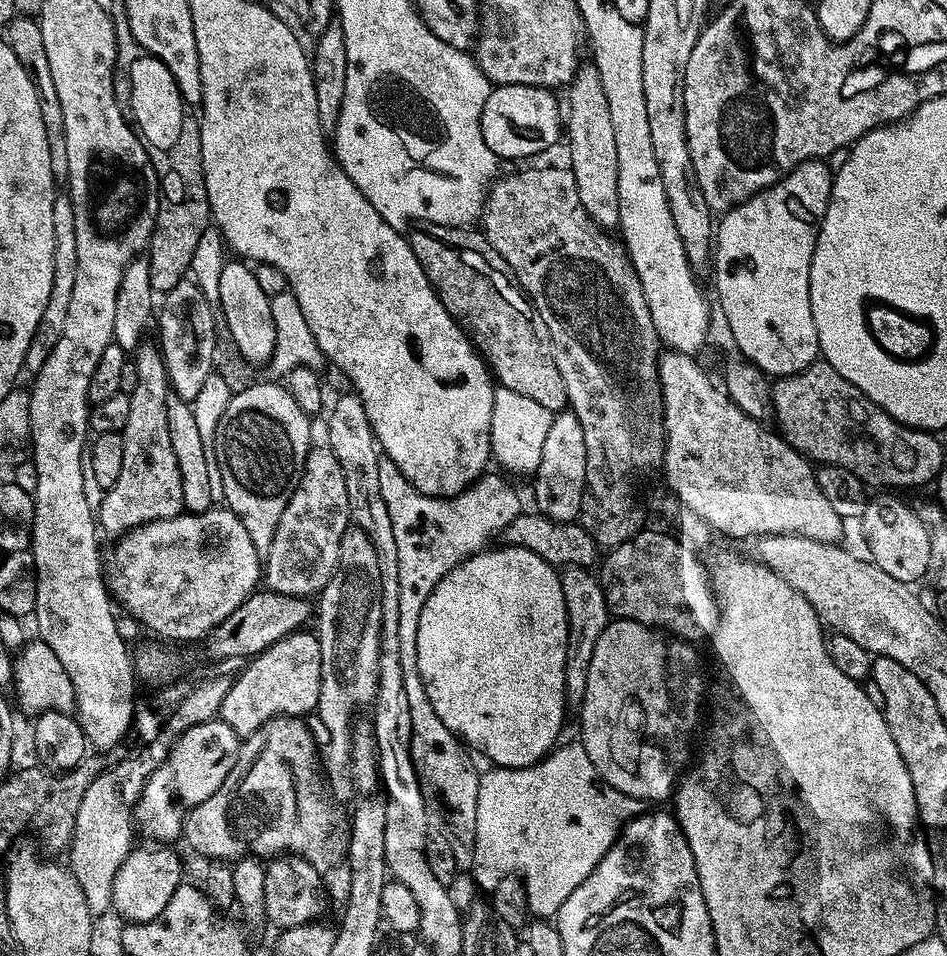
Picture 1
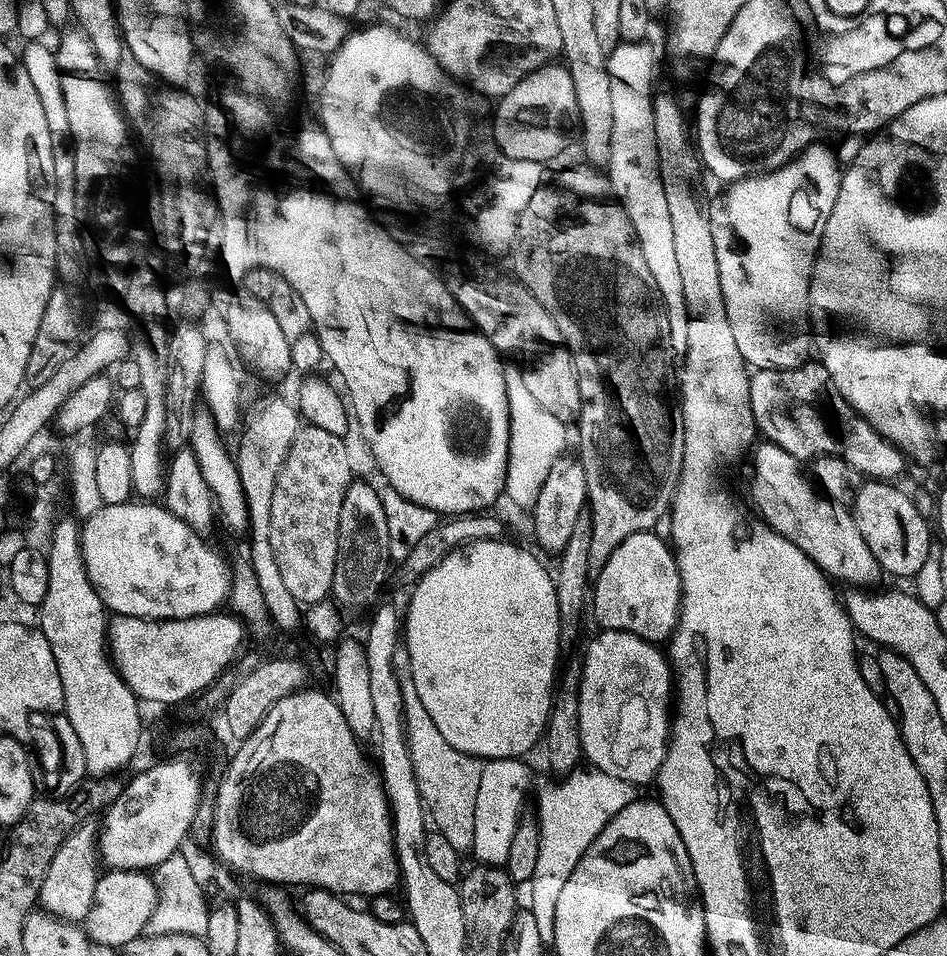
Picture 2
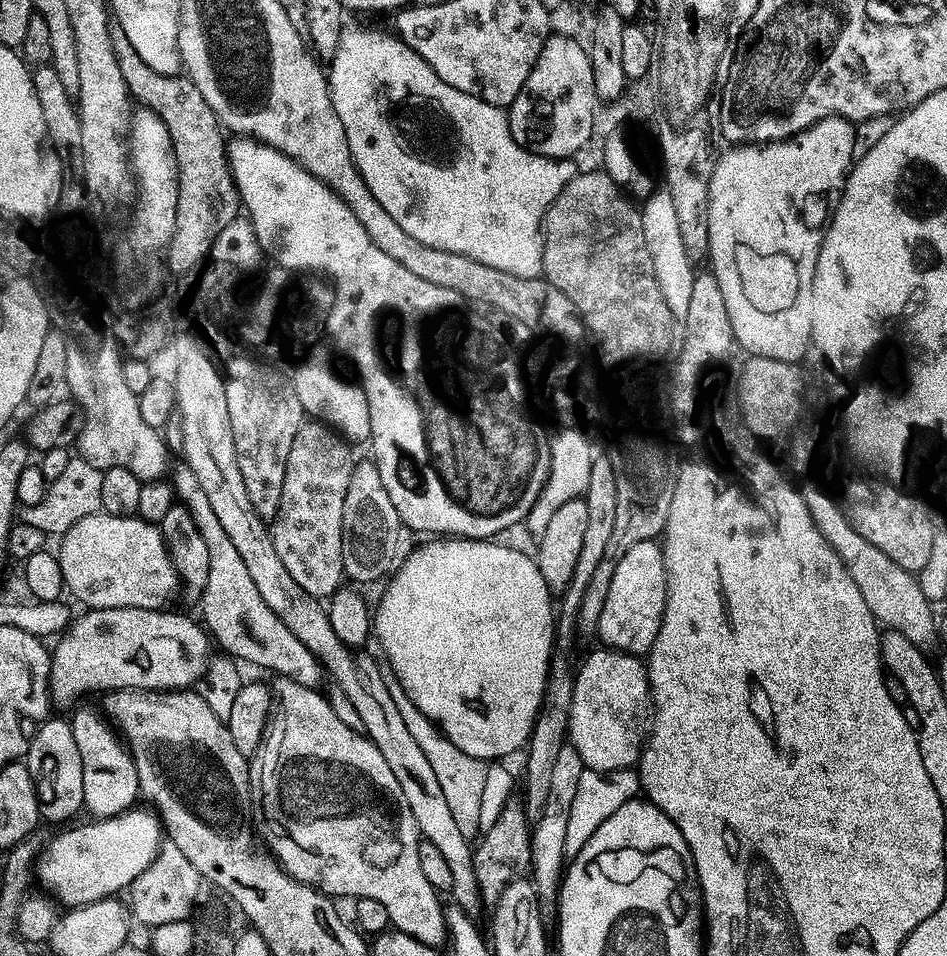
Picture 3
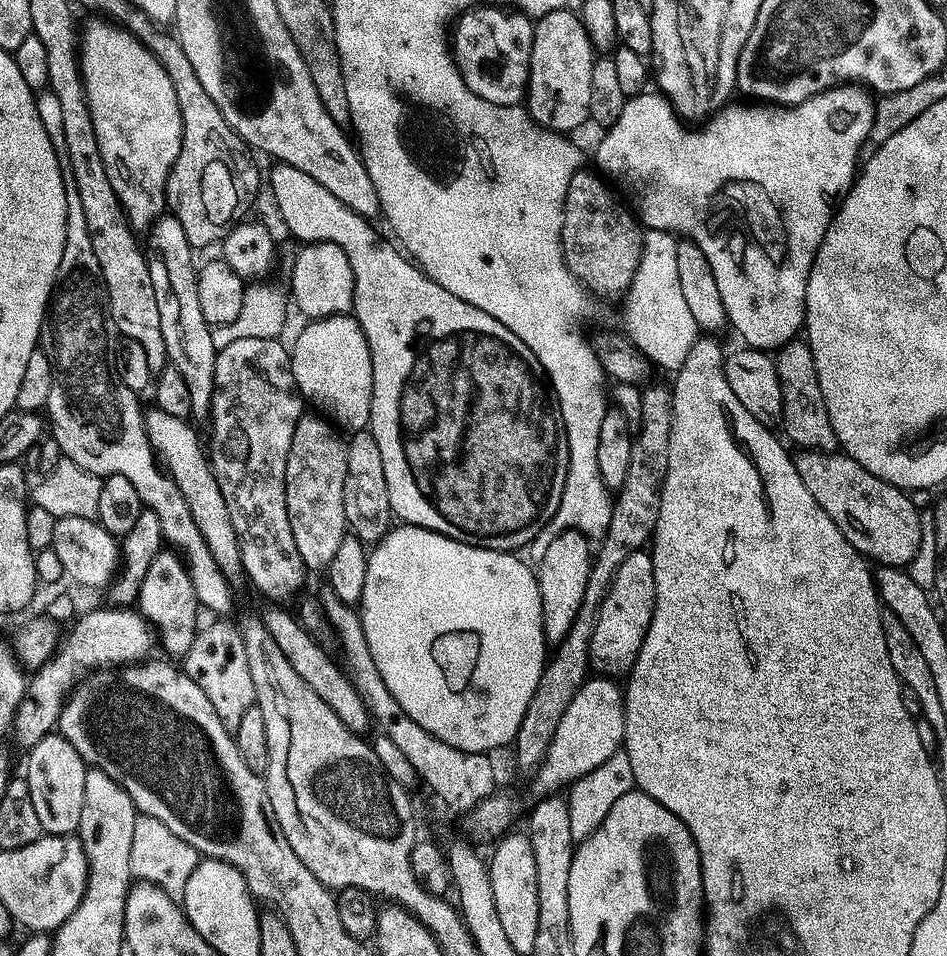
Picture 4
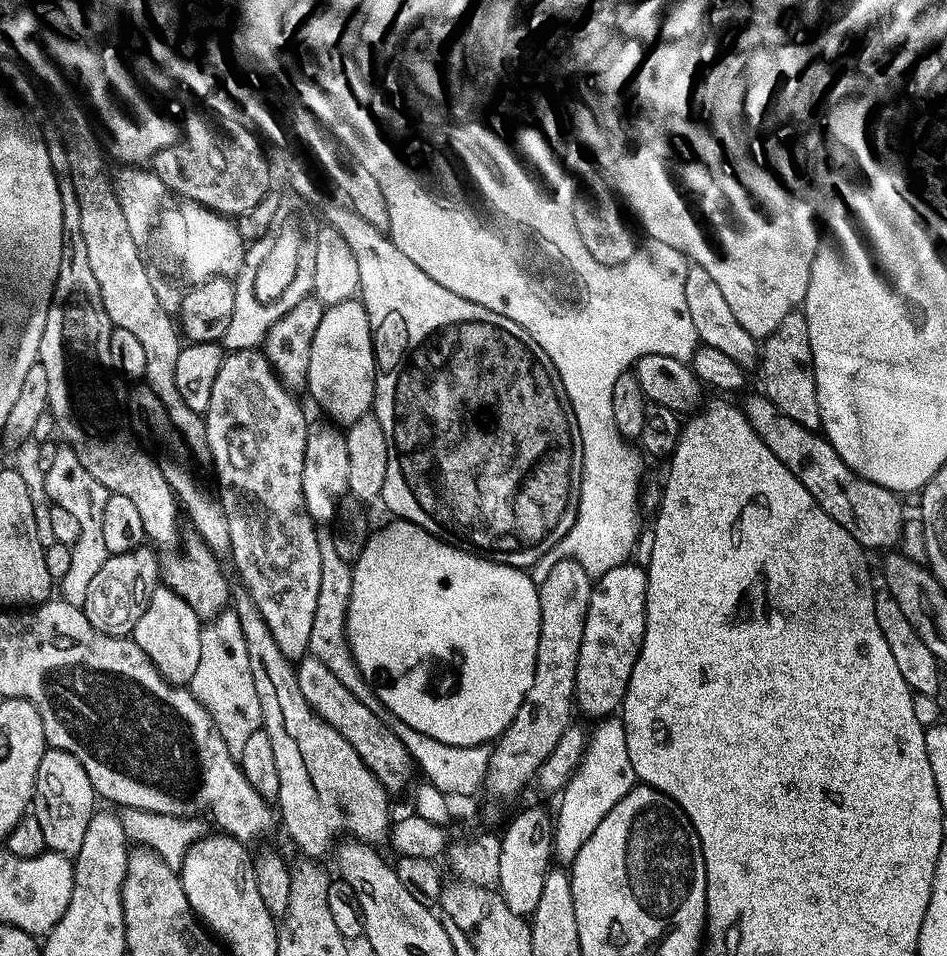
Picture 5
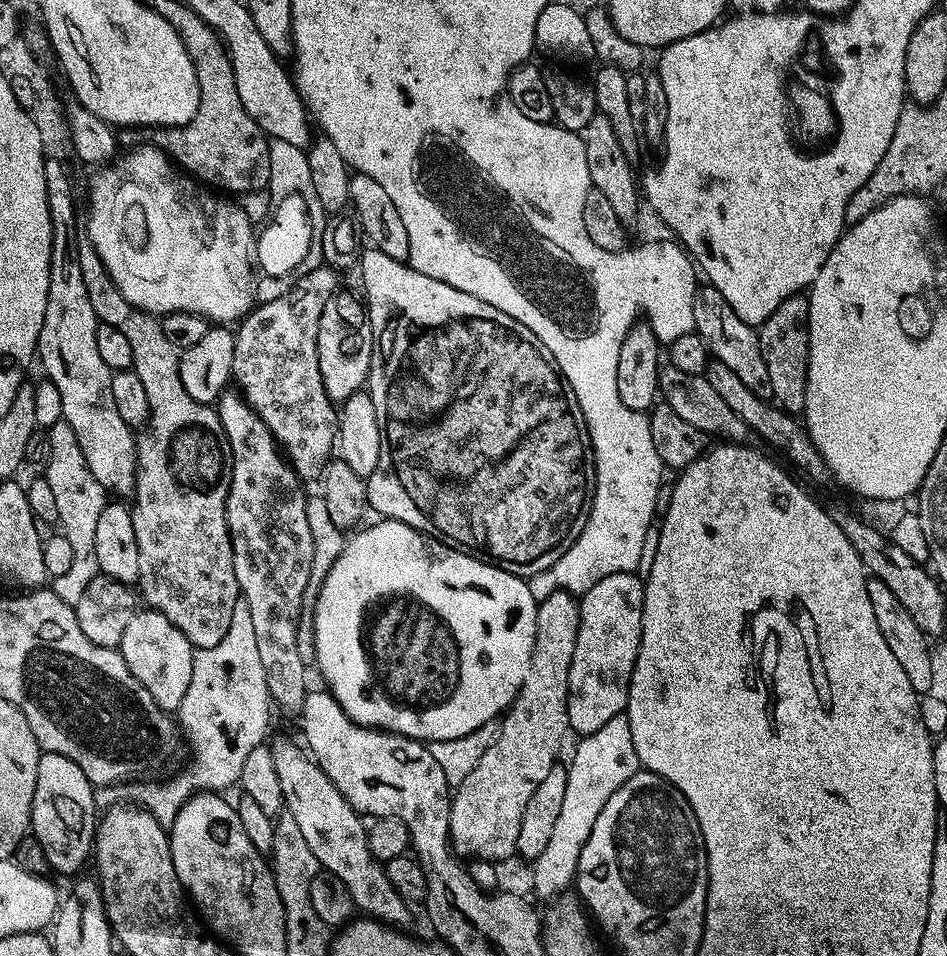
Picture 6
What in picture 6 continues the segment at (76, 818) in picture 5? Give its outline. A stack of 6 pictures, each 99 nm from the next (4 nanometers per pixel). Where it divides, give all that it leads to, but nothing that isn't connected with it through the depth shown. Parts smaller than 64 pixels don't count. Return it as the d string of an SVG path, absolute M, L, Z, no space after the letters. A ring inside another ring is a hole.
M43 753L38 766L38 786L32 807L32 832L50 864L51 871L70 876L88 860L94 850L98 811L94 802L95 787L70 758Z

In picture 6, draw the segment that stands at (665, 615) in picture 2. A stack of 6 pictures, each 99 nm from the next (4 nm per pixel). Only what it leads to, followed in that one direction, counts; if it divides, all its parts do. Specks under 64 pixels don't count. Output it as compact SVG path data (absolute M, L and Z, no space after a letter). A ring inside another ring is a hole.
M614 574L614 578L602 578L602 582L598 582L598 586L580 600L578 650L574 650L574 666L570 666L568 695L570 729L575 735L577 732L577 737L598 734L598 730L602 730L602 726L608 725L613 718L627 713L630 682L634 678L634 666L638 662L644 633L644 585L645 581L639 575Z

